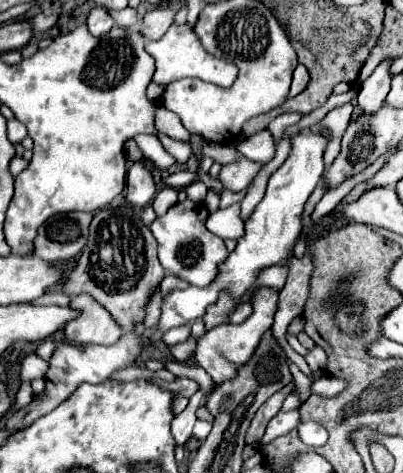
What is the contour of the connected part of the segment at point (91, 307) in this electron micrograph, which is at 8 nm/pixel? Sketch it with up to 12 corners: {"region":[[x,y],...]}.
{"region":[[89,295],[71,307],[81,315],[65,325],[73,345],[115,345],[117,321]]}

